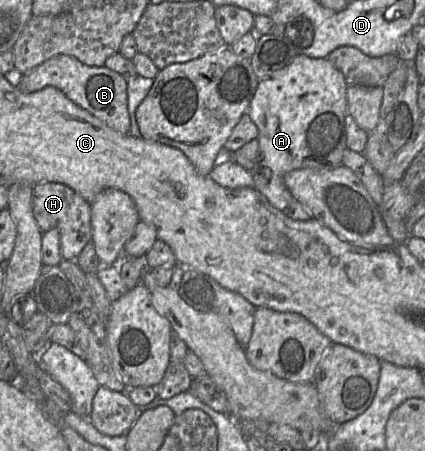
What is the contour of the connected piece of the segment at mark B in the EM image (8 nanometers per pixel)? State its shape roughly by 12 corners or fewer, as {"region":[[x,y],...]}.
{"region":[[57,55],[17,88],[59,89],[121,134],[129,133],[127,79]]}

